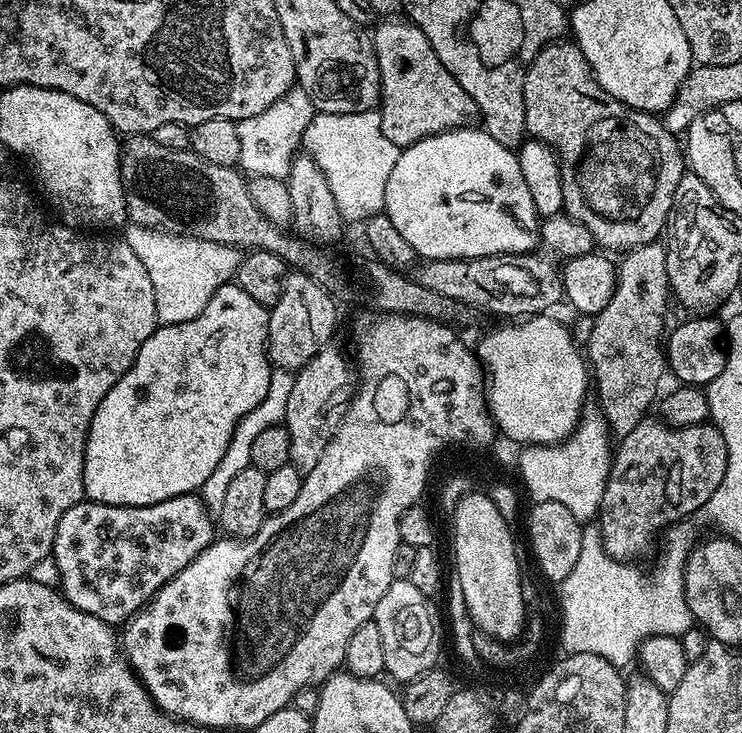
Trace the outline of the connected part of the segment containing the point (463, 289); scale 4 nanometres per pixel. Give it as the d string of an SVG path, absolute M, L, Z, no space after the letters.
M561 214L558 216L547 217L543 221L540 229L541 250L524 252L520 256L483 256L482 258L470 258L469 260L426 260L421 259L419 263L411 269L411 280L418 286L426 290L435 290L437 294L446 294L446 298L454 298L460 304L467 304L473 310L481 308L484 312L489 312L492 316L504 316L500 318L527 318L530 316L539 316L553 311L559 300L565 299L564 282L561 269L556 268L556 260L567 262L578 258L582 254L593 251L594 241L590 230L582 226L574 217Z

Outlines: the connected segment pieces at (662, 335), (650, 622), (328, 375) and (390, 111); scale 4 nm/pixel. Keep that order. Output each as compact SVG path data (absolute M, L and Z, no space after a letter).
M653 242L644 244L640 248L631 248L623 253L616 270L616 289L606 302L606 310L602 310L592 320L592 333L586 341L586 360L590 365L591 375L594 377L594 394L600 398L598 411L604 415L608 423L609 433L623 437L638 426L640 420L645 419L648 407L655 405L658 393L661 391L660 379L666 376L666 327L664 315L670 304L670 289L666 274L667 247L663 243Z
M694 516L676 521L663 531L664 550L654 568L649 573L629 561L614 559L603 549L601 526L598 522L583 525L582 549L575 566L561 585L560 602L562 604L562 644L567 655L574 653L595 654L612 665L626 668L630 660L635 659L642 641L650 637L684 636L686 630L694 626L692 611L685 596L685 566L689 554L699 543L698 527L700 522Z
M329 346L318 354L314 354L314 358L310 358L310 362L307 366L295 373L296 381L292 389L290 389L290 398L286 401L286 414L284 415L282 423L290 434L290 461L304 474L310 470L314 470L318 458L322 458L326 446L332 441L334 431L332 411L340 407L340 409L343 409L345 405L351 401L352 397L356 395L358 373L353 361L349 359L349 357L347 360L347 358L344 357L343 350L336 347L337 346Z
M401 20L378 25L371 37L380 71L378 111L382 130L390 142L403 150L427 136L475 125L480 111L474 98L458 86L458 78L442 66L442 58L434 54L426 34L416 24Z

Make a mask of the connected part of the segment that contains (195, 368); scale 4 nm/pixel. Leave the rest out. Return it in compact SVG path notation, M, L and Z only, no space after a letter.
M235 282L223 284L206 302L206 310L198 314L198 318L190 318L190 322L178 322L177 324L162 324L157 327L146 342L138 350L130 370L118 378L118 382L102 398L94 418L90 422L90 430L86 438L86 450L84 451L84 495L87 499L95 500L97 504L109 504L110 506L150 506L154 502L162 502L166 498L178 498L189 494L196 494L203 489L206 478L214 474L214 466L222 462L222 454L226 454L226 446L230 444L230 438L238 422L246 418L266 398L266 390L270 388L270 378L274 368L268 358L268 313L269 309L263 308L246 290L242 290Z

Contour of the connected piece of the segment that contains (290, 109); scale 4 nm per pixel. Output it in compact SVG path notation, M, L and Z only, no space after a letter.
M294 86L282 98L278 98L274 106L262 110L262 114L254 114L254 118L237 120L239 167L249 177L265 176L287 181L292 160L301 149L304 131L306 126L310 126L313 115L314 109L310 98L306 98L301 88Z

